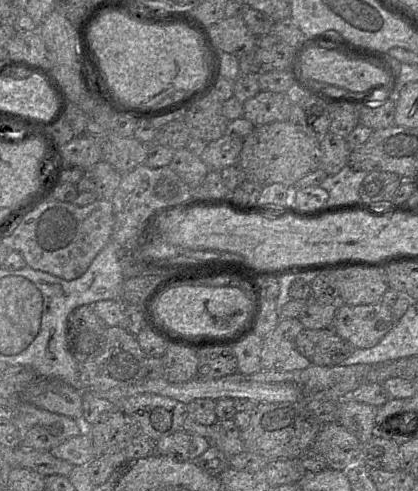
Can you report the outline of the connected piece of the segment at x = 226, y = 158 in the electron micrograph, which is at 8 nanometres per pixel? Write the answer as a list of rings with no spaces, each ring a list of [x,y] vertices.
[[[224,135],[218,140],[207,143],[201,159],[210,170],[219,171],[225,167],[238,164],[242,146],[242,138]]]

